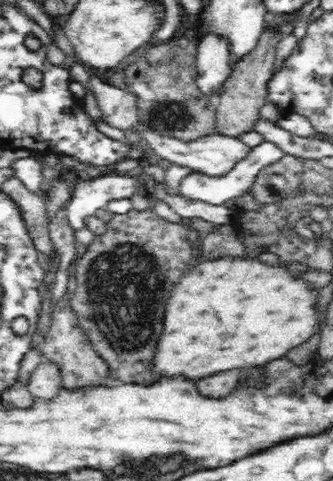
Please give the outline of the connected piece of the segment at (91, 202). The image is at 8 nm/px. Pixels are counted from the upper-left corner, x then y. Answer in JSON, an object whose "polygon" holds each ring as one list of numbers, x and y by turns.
{"polygon":[[138,170,136,172,131,173,111,173,106,174,105,176,98,176,94,179,88,179,84,177,83,175,79,178,79,180,75,181,75,190,73,191,73,196,68,201,68,219,69,224,72,229,74,229,74,236,75,236,75,248,76,248,76,254,74,259,72,259,72,267,78,267,78,264,81,262,81,247,83,245,79,245,79,241,77,240,77,235,75,233,77,231,80,231,82,228,84,228,86,225,84,223,84,218,86,218,88,215,93,215,98,209,106,208,106,205,108,201,112,201,113,199,131,199,131,197,138,196,138,195,148,195,148,192,146,189,148,189,148,181,146,179,142,179,142,177,138,177]]}

